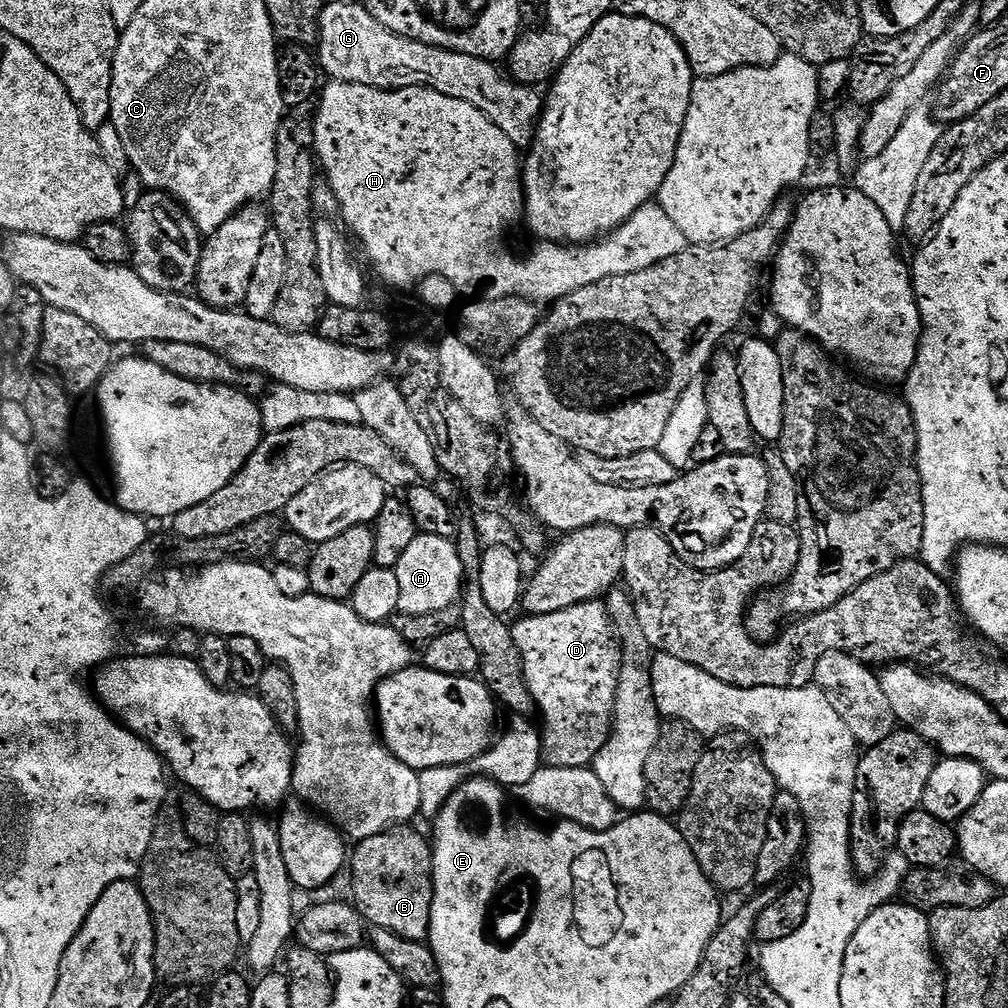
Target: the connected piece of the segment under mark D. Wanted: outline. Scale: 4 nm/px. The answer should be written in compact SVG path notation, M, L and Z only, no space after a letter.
M593 602L558 610L554 614L525 615L523 619L513 623L511 629L524 663L526 686L536 703L538 716L544 719L543 763L550 768L587 768L612 732L615 696L619 688L621 646L608 609L603 603Z

